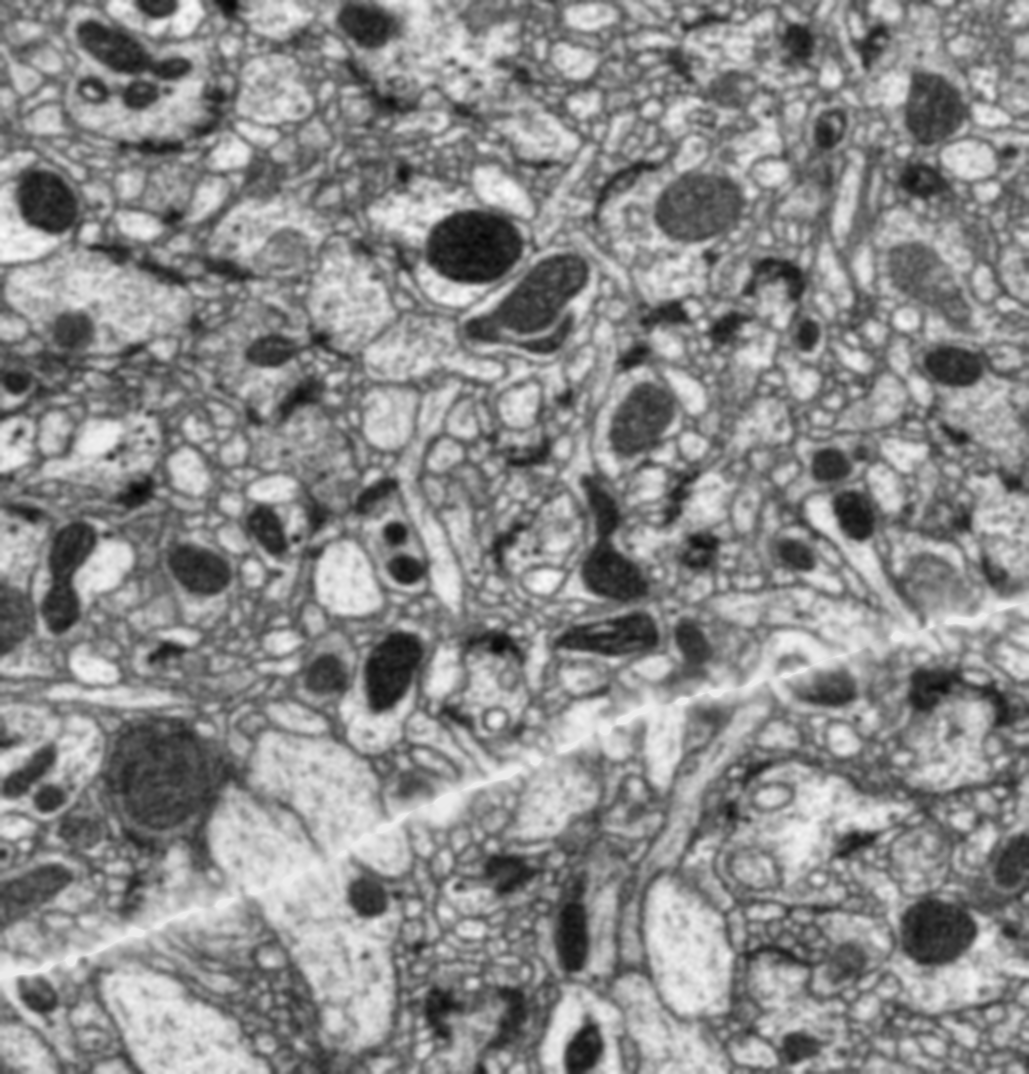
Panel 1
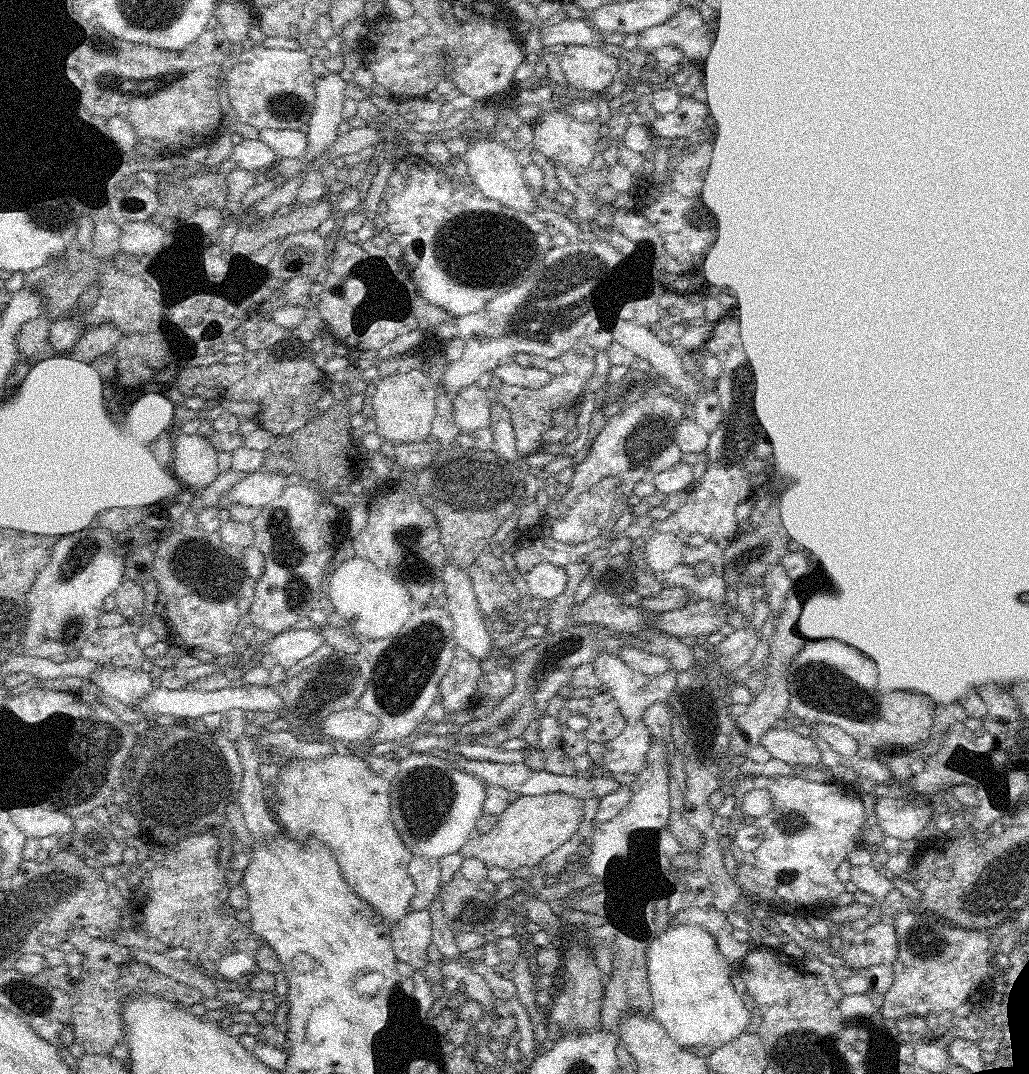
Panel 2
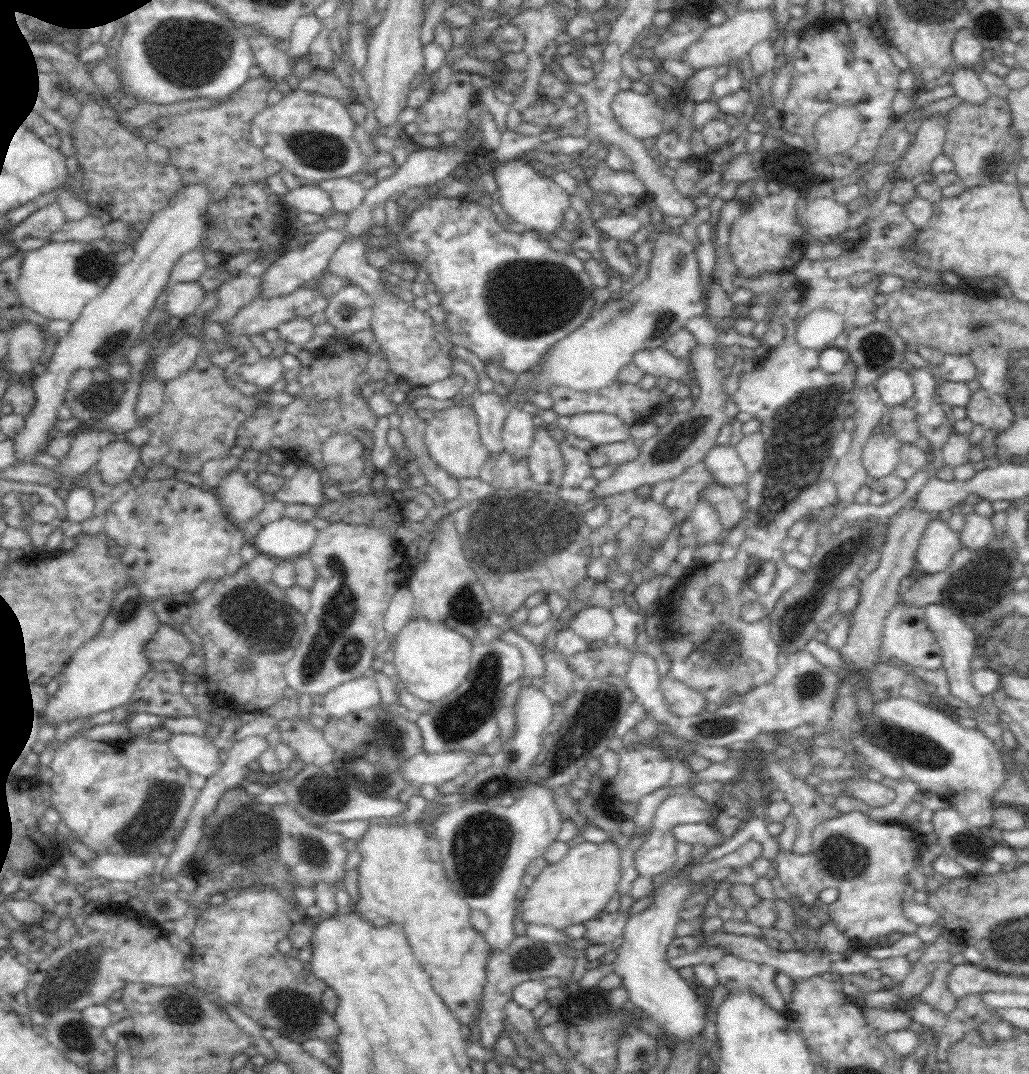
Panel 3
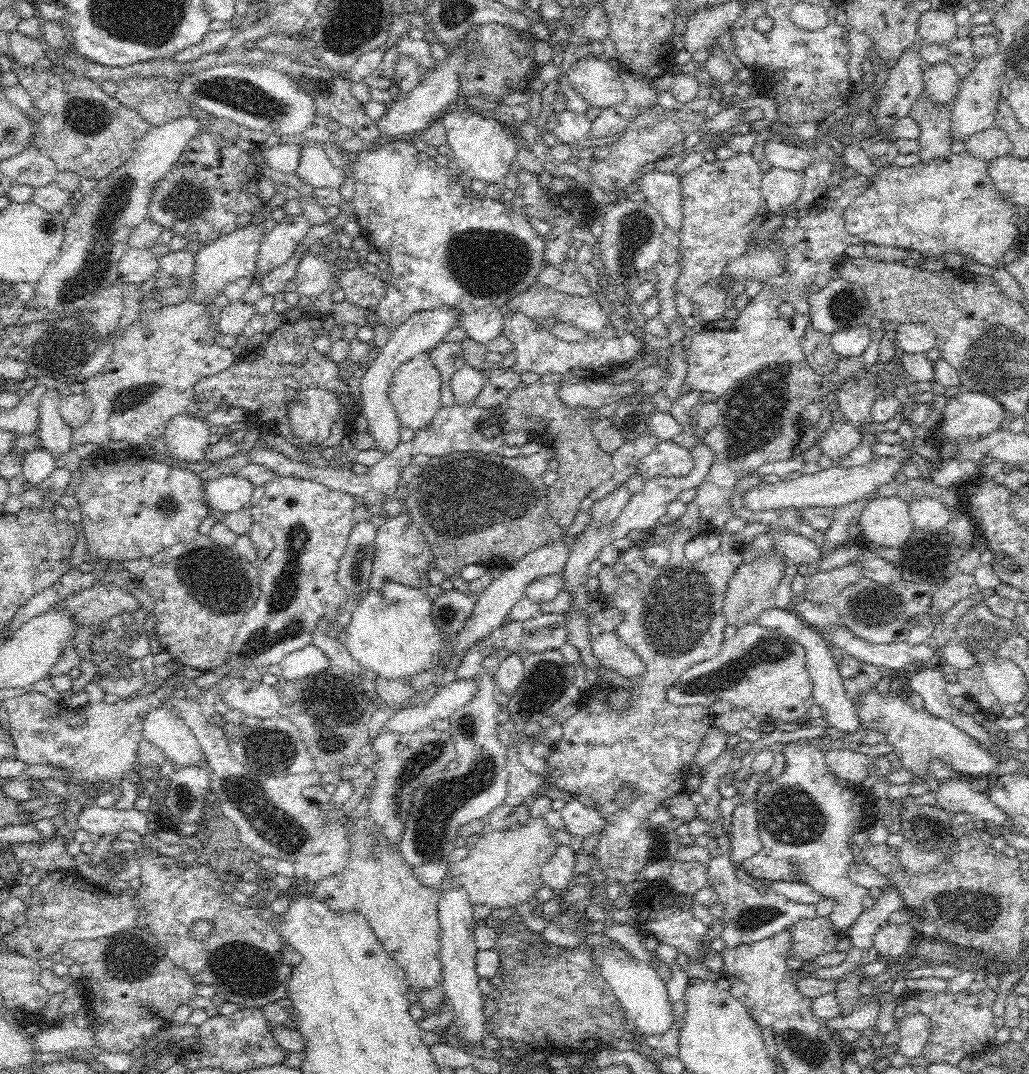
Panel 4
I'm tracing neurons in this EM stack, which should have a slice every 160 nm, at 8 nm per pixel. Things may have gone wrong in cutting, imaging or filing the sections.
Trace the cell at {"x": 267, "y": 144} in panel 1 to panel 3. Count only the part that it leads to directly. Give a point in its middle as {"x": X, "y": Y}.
{"x": 348, "y": 195}

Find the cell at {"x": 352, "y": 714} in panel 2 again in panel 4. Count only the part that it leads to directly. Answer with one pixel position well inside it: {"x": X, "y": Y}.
{"x": 442, "y": 707}

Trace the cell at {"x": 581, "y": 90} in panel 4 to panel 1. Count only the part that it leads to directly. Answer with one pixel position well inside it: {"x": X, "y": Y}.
{"x": 576, "y": 64}

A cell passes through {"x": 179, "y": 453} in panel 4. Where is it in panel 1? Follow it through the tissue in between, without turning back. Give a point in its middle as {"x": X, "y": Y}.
{"x": 186, "y": 469}

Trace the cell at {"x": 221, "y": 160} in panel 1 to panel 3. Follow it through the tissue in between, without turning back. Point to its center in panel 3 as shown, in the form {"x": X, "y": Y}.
{"x": 312, "y": 200}

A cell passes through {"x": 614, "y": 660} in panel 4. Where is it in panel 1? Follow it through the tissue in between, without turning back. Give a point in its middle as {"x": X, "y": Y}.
{"x": 650, "y": 670}

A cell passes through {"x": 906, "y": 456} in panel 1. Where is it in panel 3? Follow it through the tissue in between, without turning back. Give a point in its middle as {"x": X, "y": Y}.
{"x": 978, "y": 534}

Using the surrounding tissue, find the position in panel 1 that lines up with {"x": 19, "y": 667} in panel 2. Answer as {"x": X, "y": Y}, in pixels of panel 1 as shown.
{"x": 12, "y": 670}

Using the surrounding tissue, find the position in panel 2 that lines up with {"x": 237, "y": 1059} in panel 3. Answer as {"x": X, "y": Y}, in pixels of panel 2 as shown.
{"x": 182, "y": 1014}

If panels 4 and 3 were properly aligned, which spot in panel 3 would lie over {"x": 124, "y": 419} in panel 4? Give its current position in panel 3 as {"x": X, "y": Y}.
{"x": 171, "y": 465}

